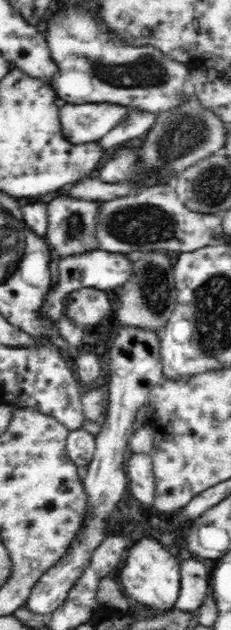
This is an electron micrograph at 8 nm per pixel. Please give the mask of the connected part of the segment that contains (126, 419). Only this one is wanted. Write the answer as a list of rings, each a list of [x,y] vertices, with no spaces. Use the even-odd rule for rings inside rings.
[[[118,327],[114,338],[109,342],[109,357],[105,364],[105,371],[109,373],[107,383],[109,398],[105,420],[100,432],[96,434],[95,452],[88,465],[87,476],[82,480],[86,496],[82,523],[64,550],[64,554],[44,571],[26,599],[26,607],[35,614],[51,614],[63,604],[71,587],[90,565],[95,549],[110,533],[107,529],[107,520],[113,518],[113,511],[117,511],[116,504],[124,496],[128,486],[126,475],[129,458],[128,442],[134,432],[135,416],[142,406],[147,406],[151,390],[163,384],[158,347],[157,332],[137,327]]]

